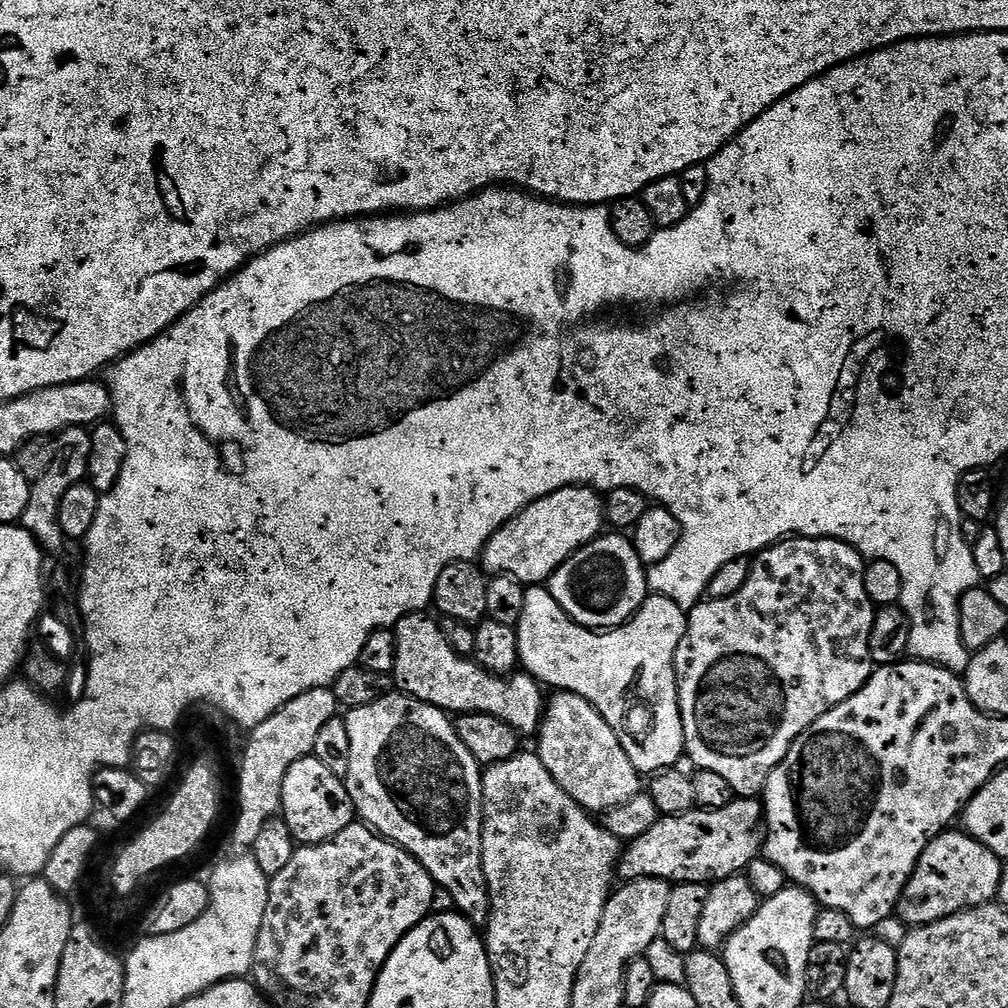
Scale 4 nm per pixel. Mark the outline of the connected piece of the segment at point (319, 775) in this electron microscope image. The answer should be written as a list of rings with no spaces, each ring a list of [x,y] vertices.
[[[314,755],[304,756],[290,770],[286,770],[286,782],[282,782],[280,799],[282,819],[288,823],[297,845],[321,844],[334,834],[342,834],[346,826],[357,819],[356,808],[348,793],[348,785],[331,770],[326,770]]]

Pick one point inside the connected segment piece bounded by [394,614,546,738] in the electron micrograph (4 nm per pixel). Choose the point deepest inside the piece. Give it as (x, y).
(429, 669)

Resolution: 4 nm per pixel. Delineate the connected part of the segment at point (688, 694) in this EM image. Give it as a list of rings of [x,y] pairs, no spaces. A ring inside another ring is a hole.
[[[801,536],[789,538],[765,548],[752,560],[750,578],[746,578],[746,586],[738,590],[738,594],[730,594],[730,598],[721,600],[705,599],[687,613],[688,629],[678,642],[676,651],[676,685],[680,699],[680,717],[684,727],[684,751],[694,758],[697,769],[714,770],[730,782],[730,786],[740,798],[756,798],[763,793],[768,776],[786,758],[790,746],[811,724],[822,714],[826,714],[834,706],[849,700],[871,678],[874,671],[870,654],[870,630],[874,626],[877,605],[873,604],[870,594],[866,594],[865,557],[853,544],[845,540],[834,540],[830,536]]]

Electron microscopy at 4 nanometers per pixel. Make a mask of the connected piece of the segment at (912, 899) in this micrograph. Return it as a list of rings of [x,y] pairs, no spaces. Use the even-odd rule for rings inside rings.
[[[952,831],[941,832],[930,842],[930,846],[926,846],[926,850],[922,850],[922,858],[918,858],[918,866],[914,870],[906,890],[900,896],[900,903],[896,906],[895,915],[903,919],[909,926],[933,924],[947,916],[965,912],[968,908],[977,908],[980,904],[991,904],[997,899],[1002,861],[990,849],[982,846],[982,842],[978,842],[967,832]]]

